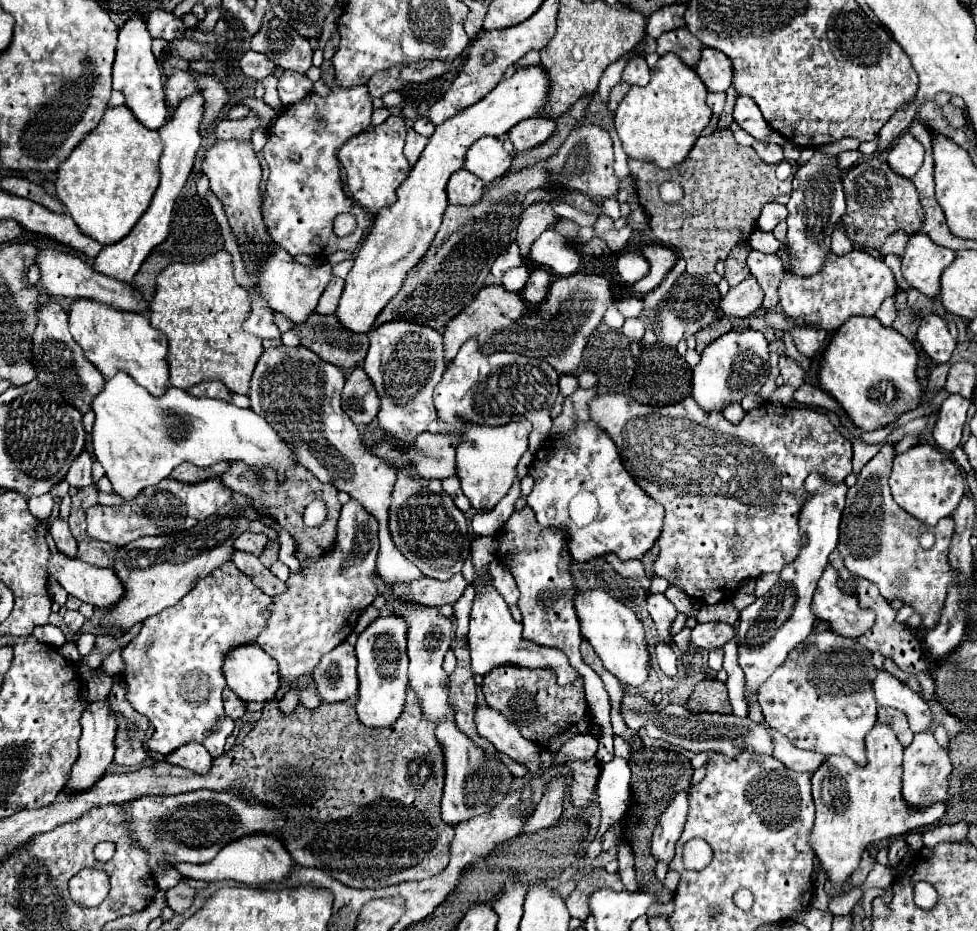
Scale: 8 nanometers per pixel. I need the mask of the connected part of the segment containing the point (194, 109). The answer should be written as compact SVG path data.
M195 94L195 96L189 96L187 100L183 100L183 104L179 104L179 108L173 112L173 118L163 128L159 128L159 136L165 144L165 150L163 150L163 156L161 156L161 184L159 184L159 188L153 196L151 206L141 216L137 226L117 244L103 246L103 250L99 252L99 256L93 262L95 272L99 272L103 276L109 276L113 280L131 284L133 276L139 272L141 264L151 254L151 250L167 238L175 200L177 200L181 188L185 186L185 182L187 182L187 178L193 170L195 154L197 154L197 148L201 144L201 134L199 134L201 118L203 118L203 96Z

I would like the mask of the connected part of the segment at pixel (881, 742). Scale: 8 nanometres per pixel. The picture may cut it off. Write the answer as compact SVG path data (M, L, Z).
M877 722L867 734L865 742L869 760L865 768L859 768L847 756L829 756L823 768L819 768L819 772L815 772L811 778L817 818L809 844L821 860L827 880L837 890L843 888L845 880L859 868L861 854L869 844L891 836L905 836L915 828L937 822L945 814L945 804L935 804L927 810L915 810L903 804L903 798L899 796L903 746L887 724Z

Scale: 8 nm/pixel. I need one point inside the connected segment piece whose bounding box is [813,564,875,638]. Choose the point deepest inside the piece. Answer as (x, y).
(840, 610)

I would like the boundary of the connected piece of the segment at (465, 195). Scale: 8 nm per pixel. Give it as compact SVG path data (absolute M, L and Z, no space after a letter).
M459 170L451 176L447 184L447 196L449 204L459 204L459 206L471 206L481 200L485 192L485 182L475 178L467 170Z

